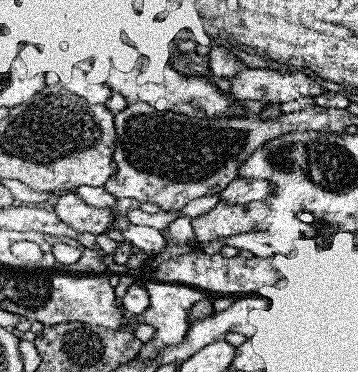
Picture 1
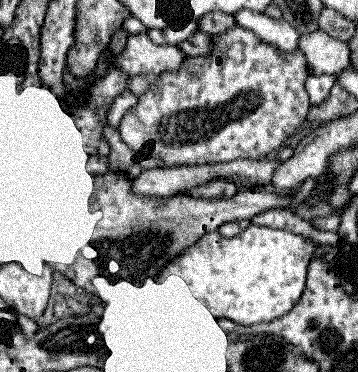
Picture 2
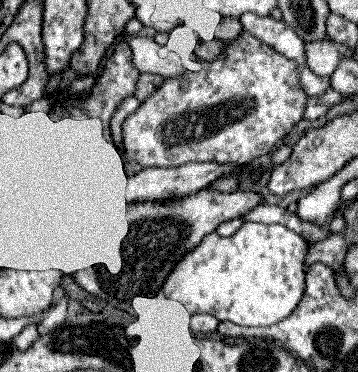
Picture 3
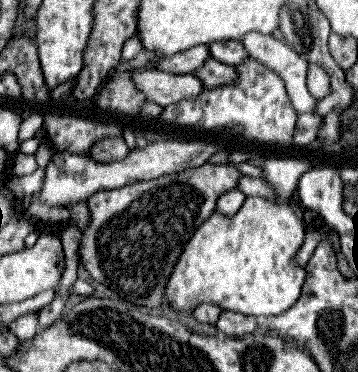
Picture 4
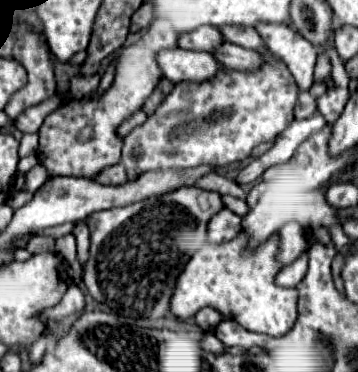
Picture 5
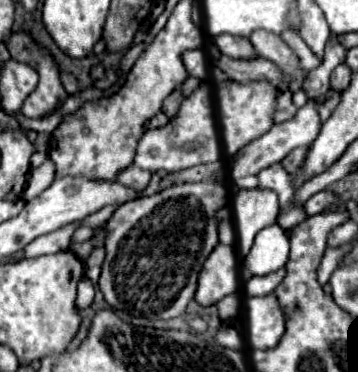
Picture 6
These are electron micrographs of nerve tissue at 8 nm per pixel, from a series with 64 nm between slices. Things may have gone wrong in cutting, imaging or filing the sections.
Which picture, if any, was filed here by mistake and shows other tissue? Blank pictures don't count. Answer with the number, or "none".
1

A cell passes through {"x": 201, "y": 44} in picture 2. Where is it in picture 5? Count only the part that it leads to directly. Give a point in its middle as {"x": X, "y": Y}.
{"x": 234, "y": 58}

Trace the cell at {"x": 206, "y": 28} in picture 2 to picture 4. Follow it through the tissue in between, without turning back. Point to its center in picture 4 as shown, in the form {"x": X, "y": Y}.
{"x": 228, "y": 52}

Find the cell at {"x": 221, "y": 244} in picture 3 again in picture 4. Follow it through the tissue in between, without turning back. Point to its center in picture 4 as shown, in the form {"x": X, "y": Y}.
{"x": 250, "y": 262}

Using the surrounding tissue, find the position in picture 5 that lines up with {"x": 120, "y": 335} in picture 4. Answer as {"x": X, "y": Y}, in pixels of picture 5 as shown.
{"x": 117, "y": 346}

